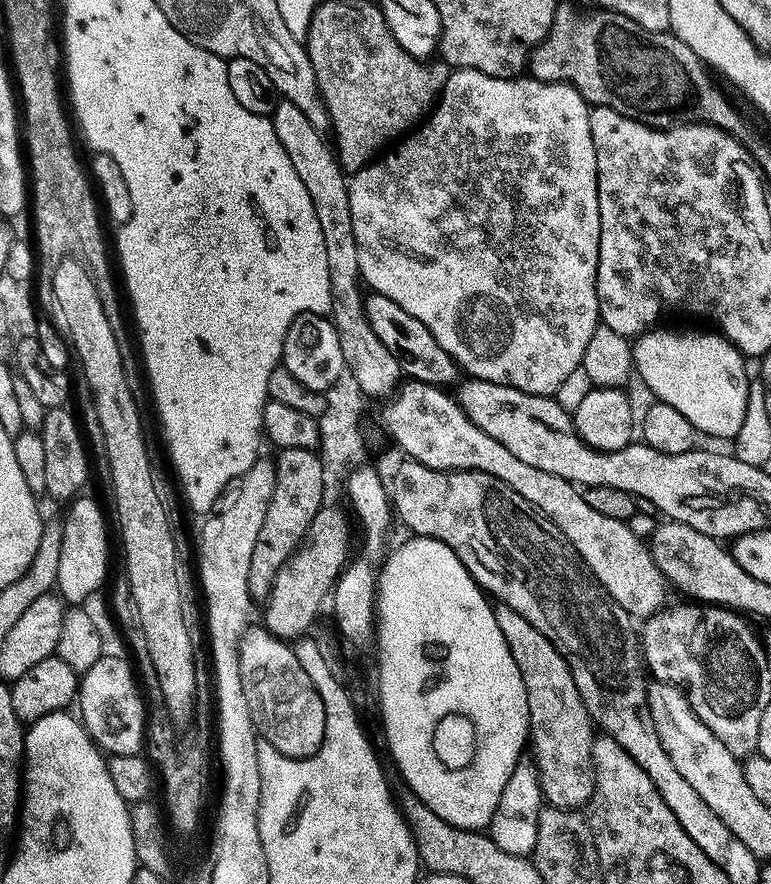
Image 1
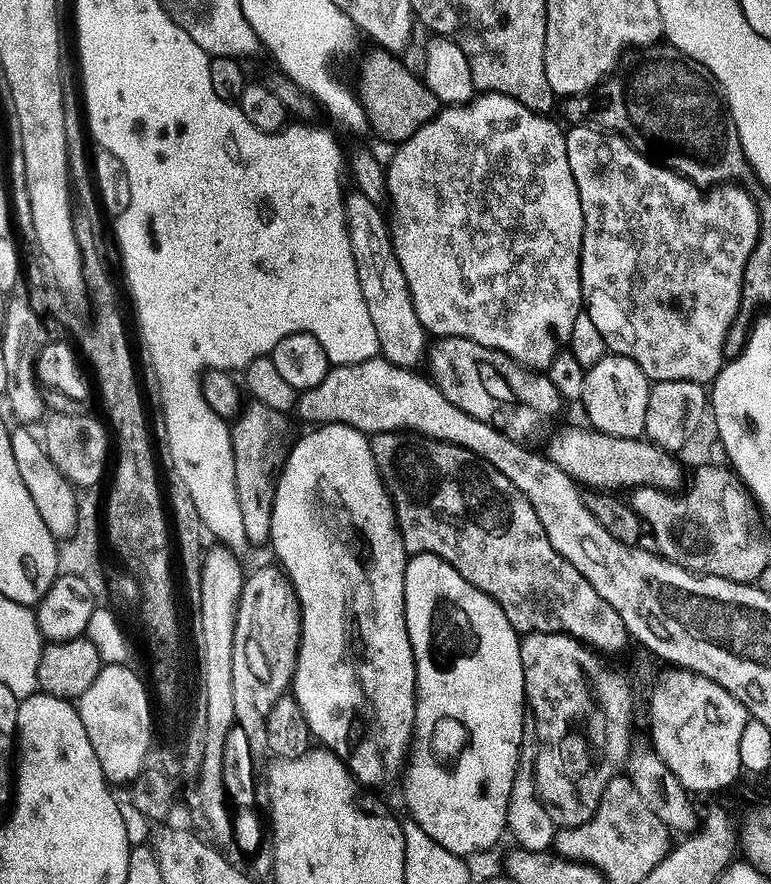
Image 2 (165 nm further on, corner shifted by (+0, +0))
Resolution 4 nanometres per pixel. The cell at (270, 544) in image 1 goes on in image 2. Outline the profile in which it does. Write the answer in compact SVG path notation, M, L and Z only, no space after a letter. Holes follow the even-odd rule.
M255 402L249 403L241 411L238 419L231 425L232 445L234 446L234 474L236 475L236 489L238 490L238 506L242 506L242 522L246 525L246 538L249 545L267 545L272 539L272 515L274 514L274 498L276 497L276 482L278 473L288 460L288 453L292 451L294 435L292 424L287 415L278 410L270 410L270 406L262 406Z

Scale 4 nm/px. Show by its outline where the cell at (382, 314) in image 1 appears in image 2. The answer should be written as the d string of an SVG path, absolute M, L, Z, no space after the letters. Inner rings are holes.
M446 336L437 339L426 357L426 368L432 371L430 379L436 389L454 402L462 414L470 414L470 418L494 426L494 430L522 445L542 435L544 427L566 407L565 399L548 374L526 368L506 354L478 346L478 342L466 338Z

